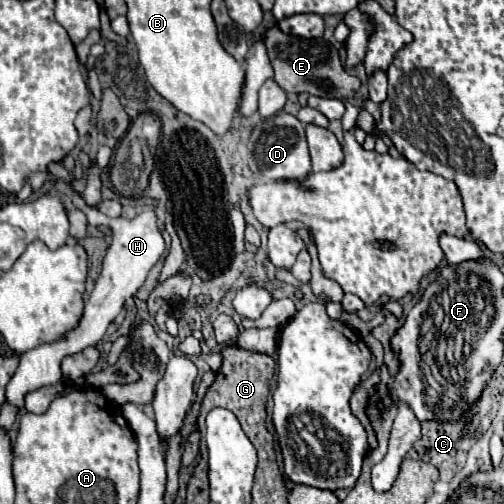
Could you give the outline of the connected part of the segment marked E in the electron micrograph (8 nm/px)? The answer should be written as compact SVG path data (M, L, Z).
M278 28L270 30L266 40L266 48L270 52L270 62L274 68L274 80L286 92L308 92L320 98L340 98L352 100L360 88L360 80L344 70L340 52L326 42L324 38L318 40L304 40L298 36L286 36Z

